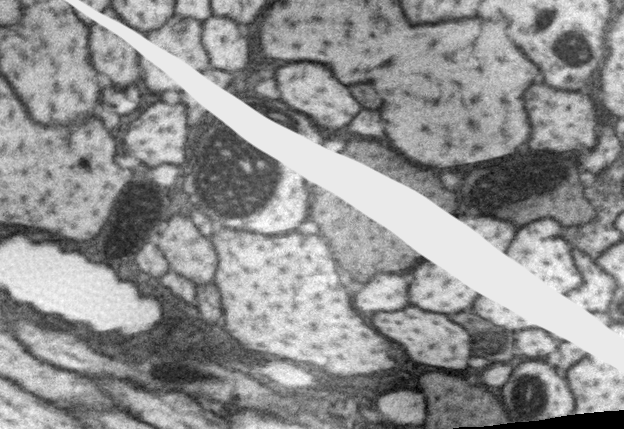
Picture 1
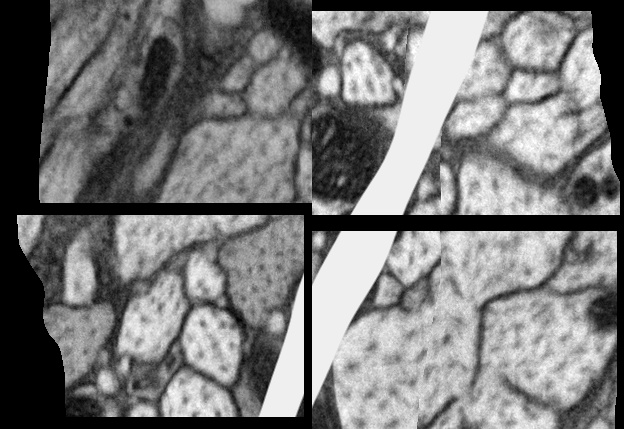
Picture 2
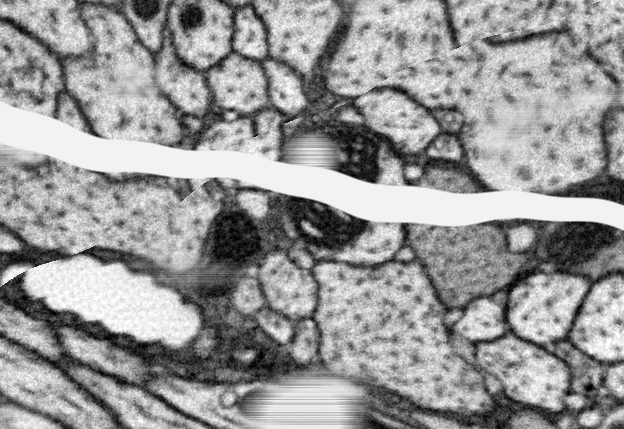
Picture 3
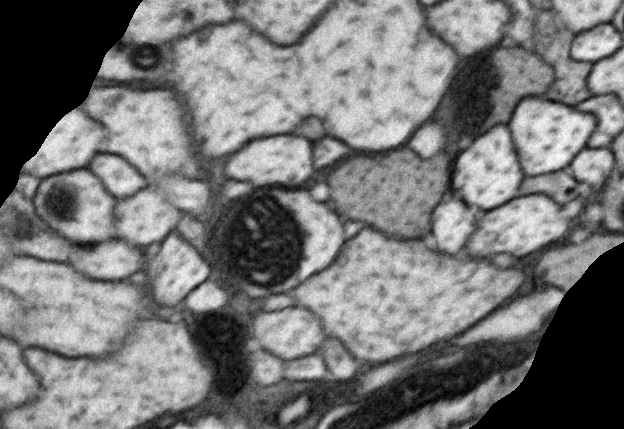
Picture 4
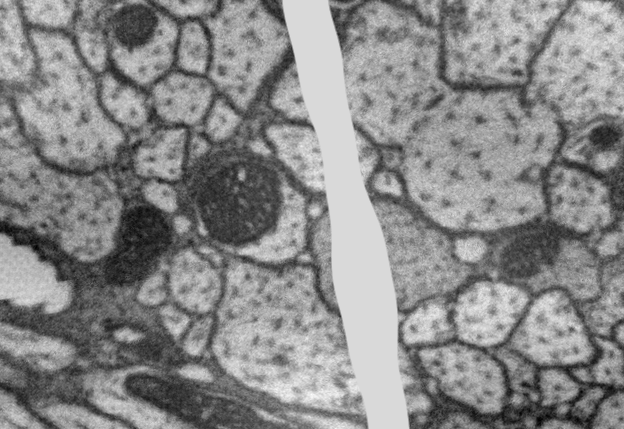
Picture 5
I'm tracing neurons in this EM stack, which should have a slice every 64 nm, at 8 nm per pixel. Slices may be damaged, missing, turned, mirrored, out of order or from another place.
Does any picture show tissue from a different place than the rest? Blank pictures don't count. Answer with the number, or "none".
none

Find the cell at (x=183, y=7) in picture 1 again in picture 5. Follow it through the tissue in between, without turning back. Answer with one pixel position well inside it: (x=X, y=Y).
(x=194, y=56)

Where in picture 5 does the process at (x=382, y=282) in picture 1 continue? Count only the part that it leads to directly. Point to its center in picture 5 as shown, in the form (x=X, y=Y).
(x=430, y=324)

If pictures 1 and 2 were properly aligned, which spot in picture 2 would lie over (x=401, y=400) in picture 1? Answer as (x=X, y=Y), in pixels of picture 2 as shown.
(x=86, y=281)

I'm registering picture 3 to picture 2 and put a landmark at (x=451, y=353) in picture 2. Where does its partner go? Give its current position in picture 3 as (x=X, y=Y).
(x=539, y=63)

